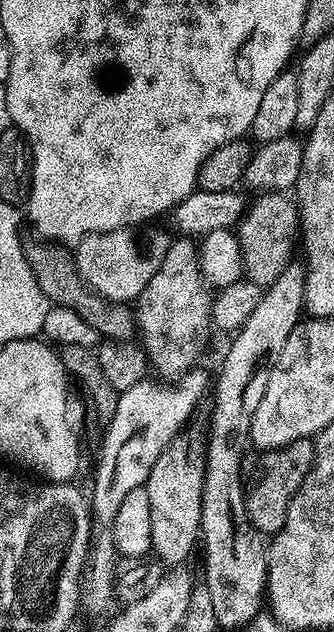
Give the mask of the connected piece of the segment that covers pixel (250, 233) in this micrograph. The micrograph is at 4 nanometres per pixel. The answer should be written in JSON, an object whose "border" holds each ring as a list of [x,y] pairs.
{"border":[[[266,191],[255,197],[258,198],[251,205],[249,202],[248,208],[243,212],[236,232],[245,280],[265,287],[280,279],[280,271],[284,271],[284,267],[288,267],[295,256],[294,245],[296,249],[296,242],[300,237],[300,218],[297,204],[291,198],[289,201],[286,193]]]}

